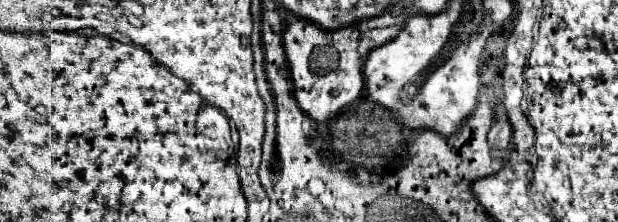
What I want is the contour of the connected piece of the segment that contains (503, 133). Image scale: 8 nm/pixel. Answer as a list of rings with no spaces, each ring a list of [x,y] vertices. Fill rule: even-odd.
[[[498,120],[488,132],[490,148],[508,148],[510,138],[512,138],[512,128],[506,120]]]

